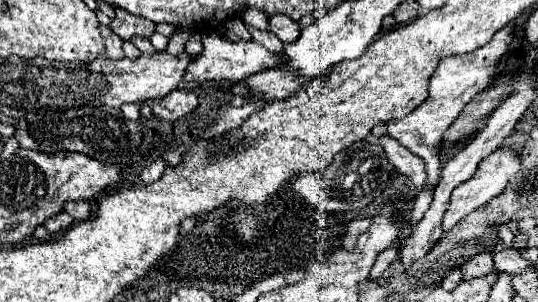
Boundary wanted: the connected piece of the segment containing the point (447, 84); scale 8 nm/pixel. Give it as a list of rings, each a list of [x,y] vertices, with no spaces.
[[[508,24],[502,30],[498,30],[494,34],[494,38],[486,46],[482,46],[482,48],[470,52],[470,54],[444,58],[440,62],[438,70],[434,70],[434,74],[430,78],[430,96],[428,96],[428,100],[422,102],[422,106],[418,106],[406,118],[402,118],[398,122],[386,122],[384,128],[386,128],[388,136],[398,140],[402,146],[406,146],[410,152],[418,154],[424,160],[427,180],[429,184],[432,184],[432,188],[436,187],[442,170],[438,150],[436,150],[440,140],[442,140],[442,134],[454,124],[454,120],[460,116],[464,106],[478,92],[482,92],[490,84],[490,80],[496,76],[496,66],[498,66],[500,58],[508,52],[512,40],[514,40],[514,26]]]

